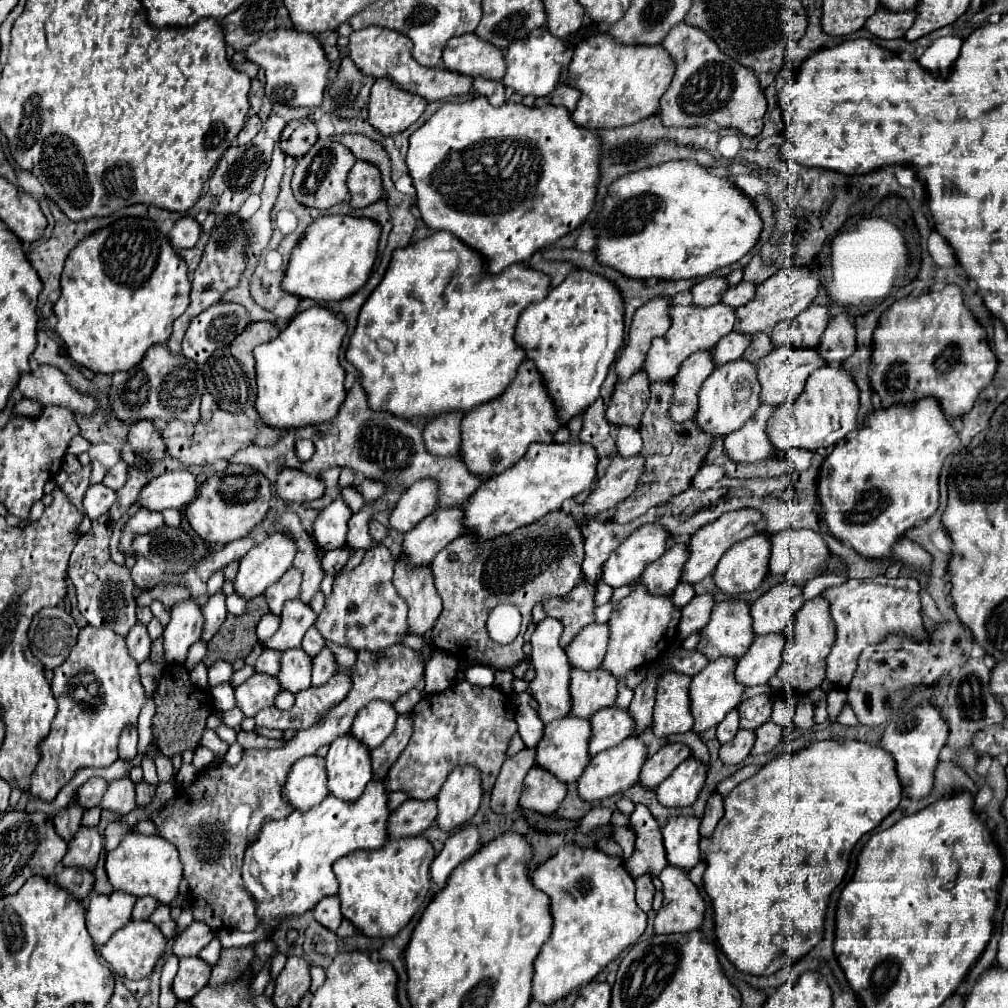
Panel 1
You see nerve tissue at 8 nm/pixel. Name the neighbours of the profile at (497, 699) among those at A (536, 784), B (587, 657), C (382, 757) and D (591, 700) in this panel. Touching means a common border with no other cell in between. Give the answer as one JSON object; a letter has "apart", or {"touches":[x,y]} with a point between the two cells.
{"A":"apart","B":"apart","C":{"touches":[405,745]},"D":"apart"}

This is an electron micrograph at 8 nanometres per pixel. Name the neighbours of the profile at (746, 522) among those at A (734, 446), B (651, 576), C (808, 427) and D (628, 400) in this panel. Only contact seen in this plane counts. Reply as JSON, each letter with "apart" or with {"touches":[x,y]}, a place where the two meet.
{"A":"apart","B":{"touches":[685,562]},"C":"apart","D":"apart"}

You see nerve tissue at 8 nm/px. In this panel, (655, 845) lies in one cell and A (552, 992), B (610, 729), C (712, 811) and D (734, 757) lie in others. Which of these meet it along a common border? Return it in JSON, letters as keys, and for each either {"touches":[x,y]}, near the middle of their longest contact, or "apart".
{"A":{"touches":[627,870]},"B":"apart","C":"apart","D":"apart"}

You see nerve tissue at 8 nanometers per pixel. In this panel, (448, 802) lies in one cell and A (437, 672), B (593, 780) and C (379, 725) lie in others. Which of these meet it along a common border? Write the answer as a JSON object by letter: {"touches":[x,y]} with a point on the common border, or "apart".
{"A":"apart","B":"apart","C":"apart"}

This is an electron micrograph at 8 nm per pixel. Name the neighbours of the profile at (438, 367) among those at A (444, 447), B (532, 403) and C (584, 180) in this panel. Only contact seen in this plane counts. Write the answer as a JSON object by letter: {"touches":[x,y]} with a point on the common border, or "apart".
{"A":{"touches":[445,412]},"B":{"touches":[502,392]},"C":{"touches":[478,252]}}

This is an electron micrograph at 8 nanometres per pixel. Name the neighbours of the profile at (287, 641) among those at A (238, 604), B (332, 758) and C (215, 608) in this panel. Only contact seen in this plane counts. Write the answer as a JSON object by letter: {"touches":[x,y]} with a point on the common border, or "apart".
{"A":"apart","B":"apart","C":"apart"}

